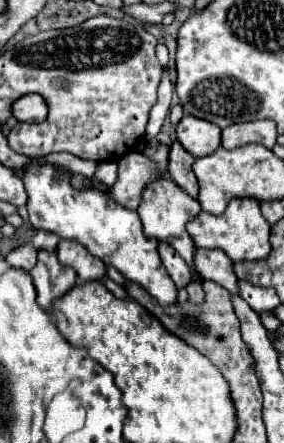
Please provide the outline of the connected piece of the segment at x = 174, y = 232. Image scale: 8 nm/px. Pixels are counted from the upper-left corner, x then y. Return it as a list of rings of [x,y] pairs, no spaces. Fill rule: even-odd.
[[[158,179],[154,183],[150,183],[144,193],[142,193],[142,201],[138,205],[138,215],[144,227],[144,233],[158,239],[158,241],[166,241],[168,245],[172,245],[182,259],[190,265],[190,269],[194,271],[194,279],[190,281],[190,287],[186,287],[188,297],[192,303],[202,303],[204,301],[204,291],[202,291],[202,277],[198,275],[198,271],[194,269],[194,239],[190,237],[190,233],[186,231],[186,223],[190,219],[194,219],[200,213],[200,203],[196,199],[192,199],[190,195],[186,195],[186,191],[182,191],[172,179]]]

